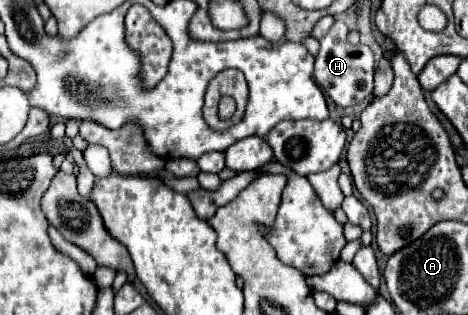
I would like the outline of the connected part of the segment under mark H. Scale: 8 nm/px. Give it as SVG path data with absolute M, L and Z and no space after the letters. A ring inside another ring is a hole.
M337 20L331 30L319 40L319 52L315 56L315 82L337 106L355 106L373 92L373 52L365 44L349 44L347 34L349 28L345 22Z

